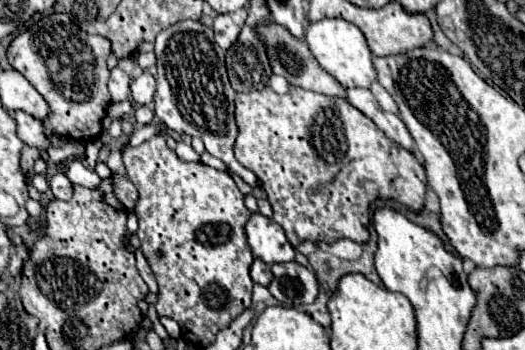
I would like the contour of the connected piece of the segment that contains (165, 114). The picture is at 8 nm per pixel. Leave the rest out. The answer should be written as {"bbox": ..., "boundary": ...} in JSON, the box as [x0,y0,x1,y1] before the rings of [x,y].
{"bbox":[155,21,257,187],"boundary":[[[181,21],[163,29],[155,39],[157,57],[157,95],[155,115],[169,129],[199,137],[205,143],[207,153],[221,159],[231,173],[239,175],[247,185],[257,187],[257,177],[245,169],[233,155],[233,143],[237,137],[235,125],[235,91],[225,71],[225,51],[213,41],[213,29],[199,21]]]}

